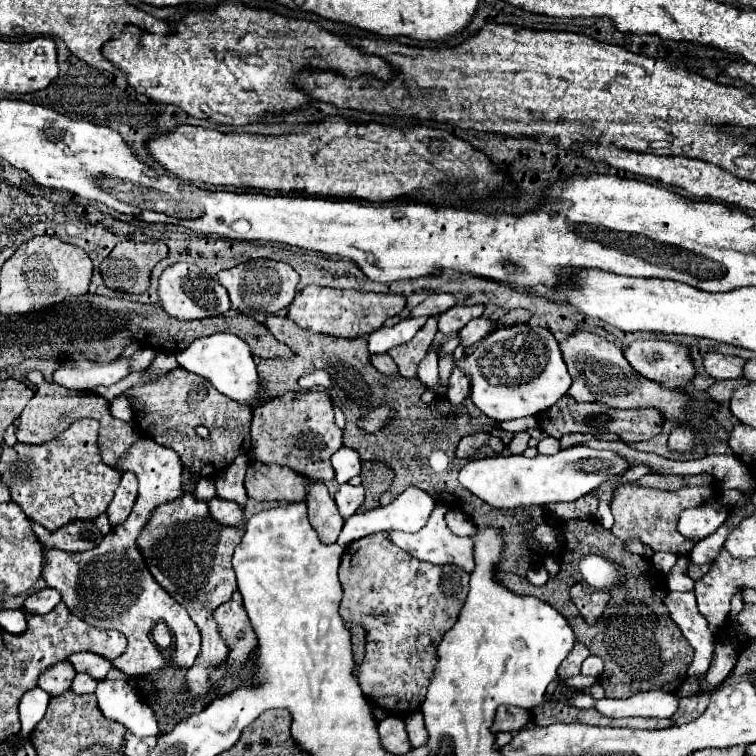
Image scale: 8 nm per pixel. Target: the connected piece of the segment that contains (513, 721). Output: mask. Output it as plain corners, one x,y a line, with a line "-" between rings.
501,705
501,707
497,709
497,715
495,715
493,731
495,731
495,733
499,733
499,731
517,733
517,731
521,731
529,721
531,721
531,715
529,715
525,709

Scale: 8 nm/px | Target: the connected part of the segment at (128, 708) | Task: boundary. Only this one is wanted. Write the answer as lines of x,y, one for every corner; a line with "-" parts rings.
103,679
95,691
99,709
111,721
131,729
133,735
159,735
153,709
137,695
137,689
121,679

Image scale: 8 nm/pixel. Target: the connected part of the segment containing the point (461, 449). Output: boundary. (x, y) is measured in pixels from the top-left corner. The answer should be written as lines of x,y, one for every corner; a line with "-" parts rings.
479,433
479,435
471,435
465,437
459,447
457,447
457,457
459,459
483,459
483,457
495,457
503,451
503,443
501,439
489,437
487,433

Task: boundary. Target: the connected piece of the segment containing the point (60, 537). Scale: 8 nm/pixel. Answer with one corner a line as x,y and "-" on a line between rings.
31,521
31,529
43,545
71,553
93,549
103,539
101,531
95,527
93,521
75,521
59,531
47,531
43,525

